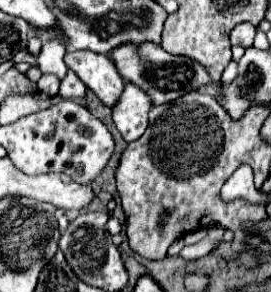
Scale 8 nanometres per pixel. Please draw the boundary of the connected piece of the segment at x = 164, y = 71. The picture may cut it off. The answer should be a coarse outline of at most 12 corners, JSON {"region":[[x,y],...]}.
{"region":[[151,42],[119,46],[111,60],[153,104],[211,82],[199,62]]}

